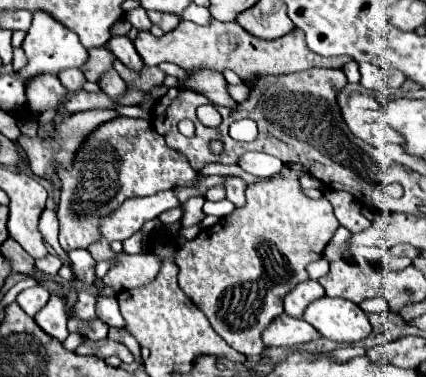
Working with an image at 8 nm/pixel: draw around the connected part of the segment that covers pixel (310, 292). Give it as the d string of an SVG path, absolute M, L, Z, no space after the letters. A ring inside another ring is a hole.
M307 280L301 282L299 286L295 286L287 296L285 296L285 312L293 318L301 318L303 310L307 308L307 304L311 304L313 300L325 296L325 290L319 282L315 280Z

